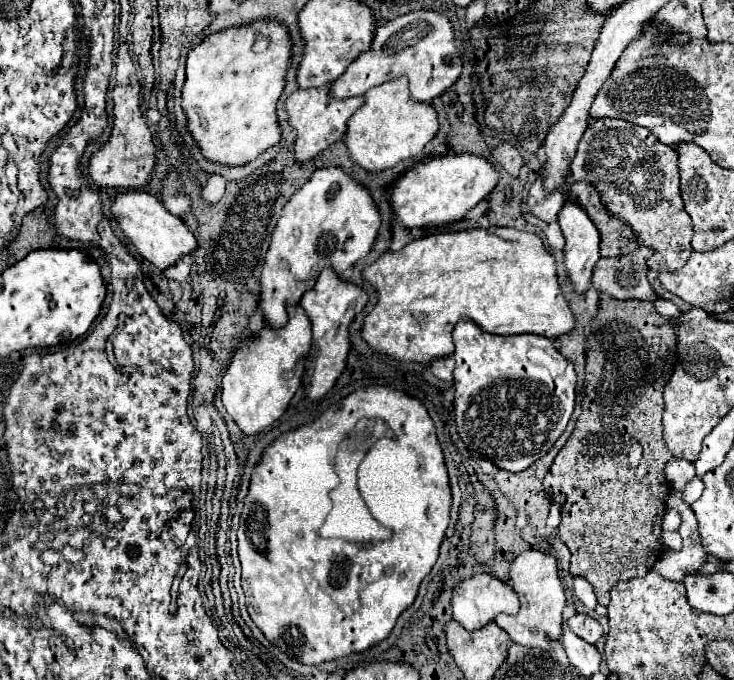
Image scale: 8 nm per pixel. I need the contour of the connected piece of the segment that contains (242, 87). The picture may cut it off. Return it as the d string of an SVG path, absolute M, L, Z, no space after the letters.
M255 21L245 27L225 29L221 33L205 37L187 55L185 85L181 93L181 107L187 119L187 131L205 159L241 167L255 161L263 151L275 147L281 139L277 125L275 105L285 87L285 73L291 59L291 41L287 29L277 21Z

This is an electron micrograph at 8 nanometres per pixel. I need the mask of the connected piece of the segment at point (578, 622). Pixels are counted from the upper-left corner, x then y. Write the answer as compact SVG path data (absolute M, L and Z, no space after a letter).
M577 613L577 615L573 615L567 623L569 623L571 631L573 631L575 635L579 635L581 639L585 639L587 643L597 645L599 639L603 637L603 627L601 627L601 623L599 623L597 619L593 619L593 617L589 617L589 615Z

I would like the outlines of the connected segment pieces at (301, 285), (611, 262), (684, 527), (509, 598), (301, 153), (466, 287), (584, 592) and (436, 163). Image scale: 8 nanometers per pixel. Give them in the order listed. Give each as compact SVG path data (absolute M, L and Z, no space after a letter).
M327 167L317 169L313 177L287 201L283 207L283 213L275 225L273 239L269 245L269 251L265 255L265 265L261 269L261 297L259 297L259 309L263 313L263 319L269 327L279 329L287 325L289 321L289 307L299 305L301 295L307 289L307 281L311 281L313 275L319 275L321 269L333 269L337 275L343 275L355 261L363 259L377 237L377 229L381 225L381 217L377 213L377 207L369 195L369 191L351 181L341 169Z
M639 247L633 253L599 259L593 269L593 287L615 299L655 301L657 295L647 281L649 247Z
M671 491L667 499L667 507L677 509L681 515L681 527L679 535L683 539L683 549L679 553L665 553L661 559L653 565L655 571L659 571L663 577L671 581L683 581L685 575L695 573L699 565L705 561L707 553L701 547L699 533L697 533L697 519L691 507L683 501L681 491Z
M477 573L477 575L461 581L459 587L453 589L451 607L453 607L453 619L457 623L461 623L467 631L475 631L475 629L481 629L483 625L487 625L497 613L509 613L509 615L517 613L519 599L505 581L499 581L497 577L493 577L489 573Z
M329 85L319 87L319 89L299 89L285 101L289 125L297 133L295 161L299 163L313 161L319 153L323 153L323 149L337 143L345 135L347 119L363 105L363 97L349 97L345 101L345 99L333 99L327 93L329 93Z
M490 227L489 229L471 229L471 231L459 231L459 233L439 233L439 235L429 235L423 239L415 239L409 245L405 245L399 251L387 251L383 253L373 265L365 267L363 271L363 283L371 285L377 291L377 303L373 307L373 311L367 313L365 321L363 321L363 329L361 329L361 337L365 339L365 343L381 355L393 357L395 361L413 361L419 365L431 365L435 359L443 359L449 357L453 353L453 341L451 341L451 331L455 327L457 321L461 319L471 319L473 323L477 323L483 331L487 333L495 333L495 335L519 335L519 333L535 333L535 335L543 335L543 337L559 337L563 333L569 333L575 327L575 319L573 313L565 301L565 297L561 295L559 283L557 283L557 271L555 271L555 261L551 257L549 251L545 251L541 237L535 233L527 233L527 231L517 231L511 227Z
M575 577L575 579L573 579L573 591L575 591L577 599L579 599L585 607L595 609L597 599L595 599L595 593L593 593L591 583L589 583L585 577Z
M459 153L435 157L405 171L393 185L391 211L399 225L407 231L425 229L429 225L447 225L459 221L469 209L483 201L499 181L499 173L485 157Z

